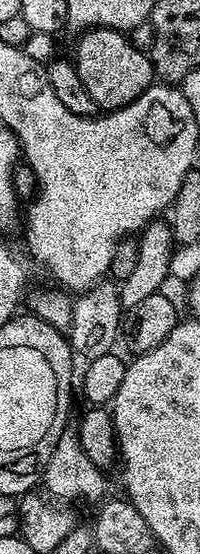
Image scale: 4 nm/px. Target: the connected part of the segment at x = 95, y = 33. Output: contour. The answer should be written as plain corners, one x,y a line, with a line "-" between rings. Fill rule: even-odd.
90,28
79,33
74,63
86,94
94,98
97,109
121,108
137,100
154,83
152,61
149,53
140,53
129,37
113,28

